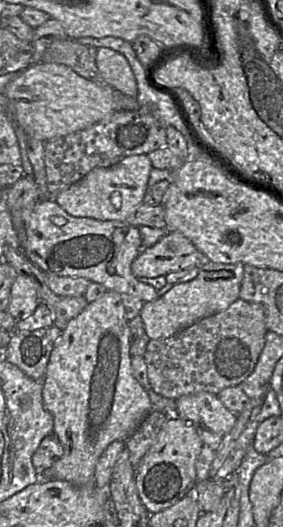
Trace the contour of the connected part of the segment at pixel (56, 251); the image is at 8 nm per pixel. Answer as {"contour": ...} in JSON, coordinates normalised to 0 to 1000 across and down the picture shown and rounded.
{"contour":[[[148,378],[124,387],[88,419],[92,486],[148,516],[205,524],[290,526],[350,537],[382,550],[495,565],[534,573],[562,564],[555,548],[495,535],[463,516],[463,501],[502,476],[502,452],[491,433],[413,417],[343,417],[318,412],[269,412],[240,406],[187,378]]]}

